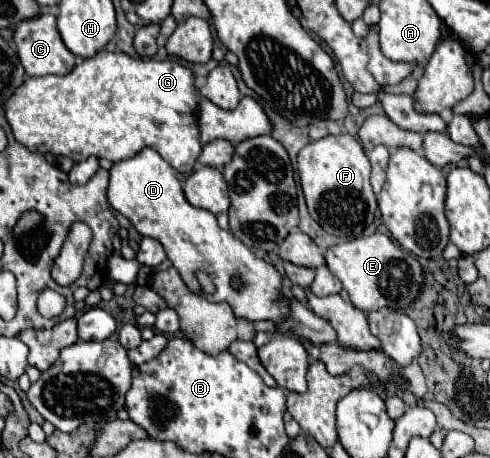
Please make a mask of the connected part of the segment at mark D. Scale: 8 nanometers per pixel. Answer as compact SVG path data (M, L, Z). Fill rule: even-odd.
M147 146L133 158L113 164L109 174L111 178L107 186L107 200L113 210L123 214L141 236L151 236L165 246L167 258L173 262L183 282L191 290L203 292L195 274L205 272L217 286L217 292L207 296L209 302L229 302L235 316L253 322L273 320L275 324L279 324L287 320L289 300L281 292L279 272L263 258L257 258L229 230L219 228L211 212L191 206L183 194L177 172L159 156L157 150ZM235 278L243 280L241 290L235 290L231 286Z

